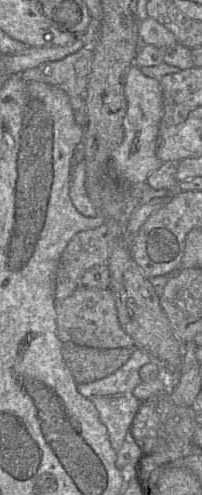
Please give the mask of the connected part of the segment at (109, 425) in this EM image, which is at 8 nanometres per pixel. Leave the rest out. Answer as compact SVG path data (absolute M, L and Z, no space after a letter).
M135 348L127 362L114 373L91 383L77 384L79 393L89 399L96 407L100 420L108 430L110 444L116 452L129 438L132 421L141 404L133 395L134 388L141 382L139 370L143 365L150 362L161 367L161 363L148 352Z

